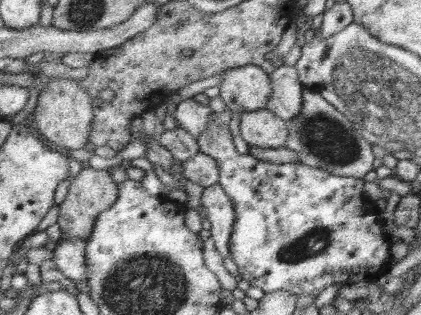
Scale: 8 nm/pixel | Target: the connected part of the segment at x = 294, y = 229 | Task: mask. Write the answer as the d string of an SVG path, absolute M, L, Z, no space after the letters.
M228 108L221 112L212 111L209 125L195 141L197 152L215 160L218 186L221 186L232 205L234 224L227 245L238 277L264 293L282 289L296 298L300 294L320 292L334 284L340 288L360 280L377 282L376 279L384 273L383 267L388 264L390 243L384 229L380 229L384 220L362 194L362 179L334 176L321 168L298 162L267 163L248 154L238 154L228 131L230 113Z

